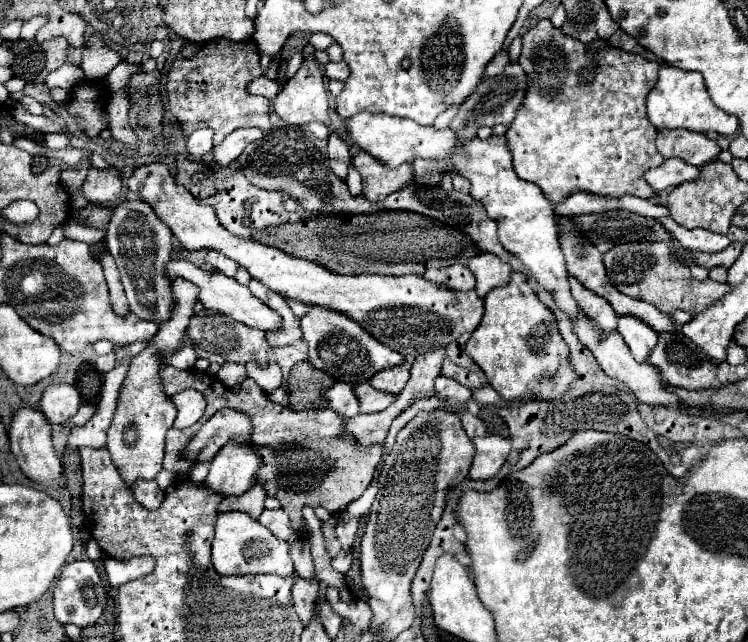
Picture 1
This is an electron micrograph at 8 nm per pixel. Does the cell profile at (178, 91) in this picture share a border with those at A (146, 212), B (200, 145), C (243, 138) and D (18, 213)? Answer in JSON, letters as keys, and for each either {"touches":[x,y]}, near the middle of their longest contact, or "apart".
{"A":"apart","B":{"touches":[205,127]},"C":{"touches":[239,128]},"D":"apart"}

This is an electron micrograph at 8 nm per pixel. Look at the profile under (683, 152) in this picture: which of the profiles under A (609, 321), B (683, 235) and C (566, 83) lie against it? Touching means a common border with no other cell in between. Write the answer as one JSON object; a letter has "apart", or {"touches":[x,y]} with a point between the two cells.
{"A":"apart","B":"apart","C":{"touches":[656,147]}}

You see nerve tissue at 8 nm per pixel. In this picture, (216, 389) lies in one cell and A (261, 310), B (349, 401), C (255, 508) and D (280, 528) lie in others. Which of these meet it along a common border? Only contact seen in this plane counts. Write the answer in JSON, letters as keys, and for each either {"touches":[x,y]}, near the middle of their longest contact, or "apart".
{"A":"apart","B":{"touches":[337,413]},"C":{"touches":[264,487]},"D":{"touches":[289,517]}}

